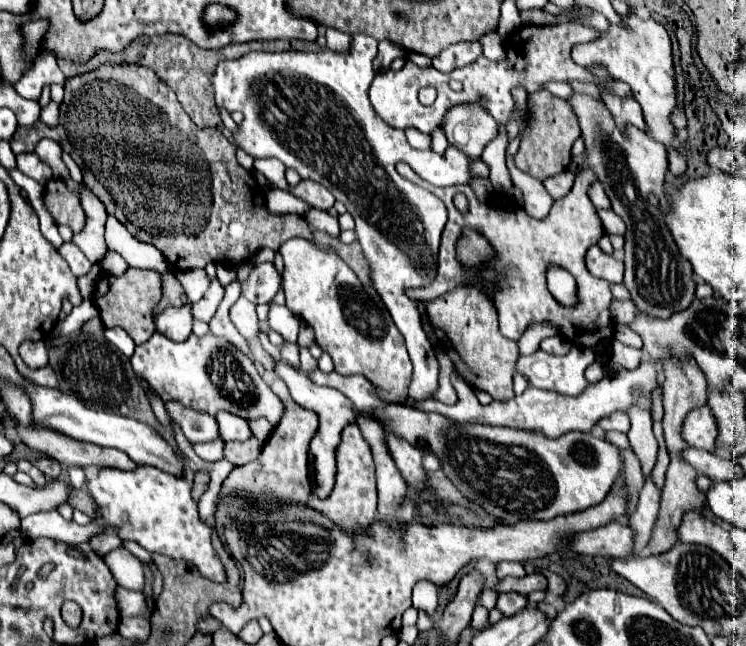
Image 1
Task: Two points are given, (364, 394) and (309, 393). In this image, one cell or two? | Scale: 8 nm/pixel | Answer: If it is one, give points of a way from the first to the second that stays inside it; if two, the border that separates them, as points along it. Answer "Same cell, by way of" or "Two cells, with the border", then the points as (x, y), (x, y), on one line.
Two cells, with the border (308, 373), (308, 379), (311, 379), (315, 384), (335, 388), (335, 390), (342, 392), (363, 415)

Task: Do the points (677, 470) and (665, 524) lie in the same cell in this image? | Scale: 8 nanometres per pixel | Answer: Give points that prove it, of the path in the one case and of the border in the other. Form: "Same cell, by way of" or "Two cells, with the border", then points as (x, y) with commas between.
Same cell, by way of (677, 492)

